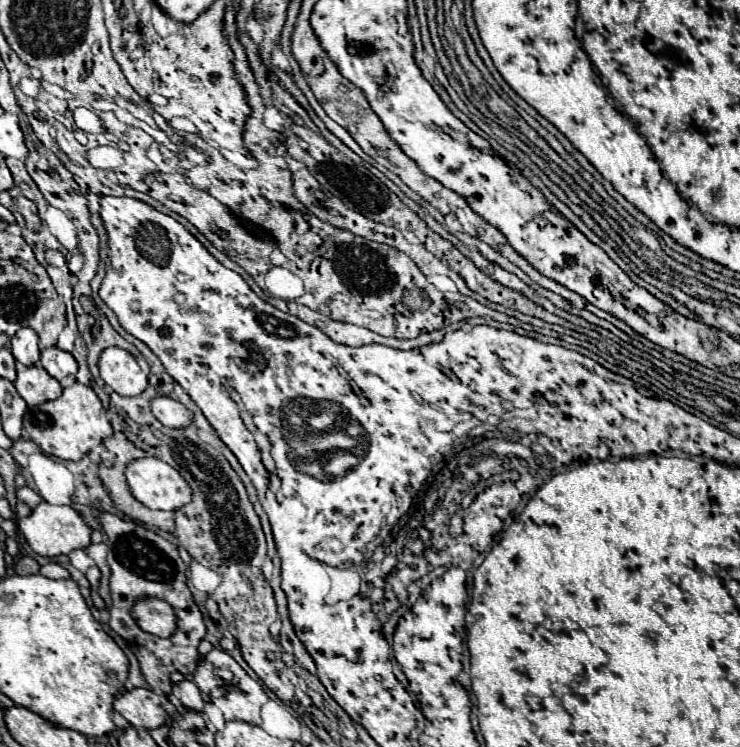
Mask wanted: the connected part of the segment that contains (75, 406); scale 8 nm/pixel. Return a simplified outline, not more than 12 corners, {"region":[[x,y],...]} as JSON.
{"region":[[80,382],[30,408],[24,428],[46,454],[80,460],[112,436]]}

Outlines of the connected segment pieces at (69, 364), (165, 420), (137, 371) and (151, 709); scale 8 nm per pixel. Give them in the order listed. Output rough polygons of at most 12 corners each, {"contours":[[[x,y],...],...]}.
{"contours":[[[44,348],[40,362],[44,370],[62,380],[76,374],[72,354],[60,348]],[[168,396],[152,400],[152,414],[166,428],[186,428],[192,412]],[[120,348],[100,356],[100,378],[120,396],[138,396],[148,378]],[[134,688],[114,700],[114,708],[146,730],[166,722],[164,696]]]}

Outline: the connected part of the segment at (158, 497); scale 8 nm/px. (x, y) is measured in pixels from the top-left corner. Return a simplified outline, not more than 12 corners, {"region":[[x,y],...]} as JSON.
{"region":[[158,458],[130,462],[134,498],[178,510],[192,498],[186,480]]}

